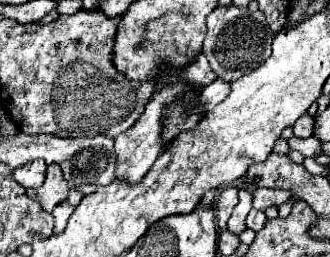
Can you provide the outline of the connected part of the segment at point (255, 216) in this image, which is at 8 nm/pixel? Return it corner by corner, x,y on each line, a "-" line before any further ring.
250,210
250,214
248,214
248,218
246,218
246,226
248,228
252,228
254,232
258,232
262,226
266,224
266,216
264,216
264,212
260,212
260,210

